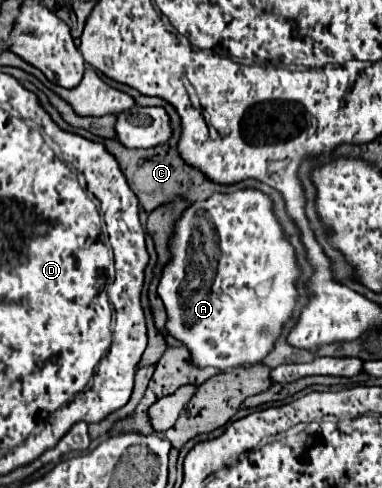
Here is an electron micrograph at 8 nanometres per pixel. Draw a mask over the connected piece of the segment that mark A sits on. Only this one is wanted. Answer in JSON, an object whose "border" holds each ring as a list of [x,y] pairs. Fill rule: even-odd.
{"border":[[[240,188],[232,194],[216,192],[206,200],[190,204],[182,212],[182,216],[174,222],[174,230],[168,242],[172,248],[172,258],[162,270],[158,296],[162,298],[168,316],[166,332],[188,350],[190,364],[198,368],[212,366],[220,372],[262,364],[262,360],[268,356],[268,352],[272,352],[276,340],[280,338],[282,326],[292,318],[298,300],[296,282],[302,276],[302,270],[296,262],[294,246],[290,244],[282,224],[274,214],[272,198],[258,188]]]}

